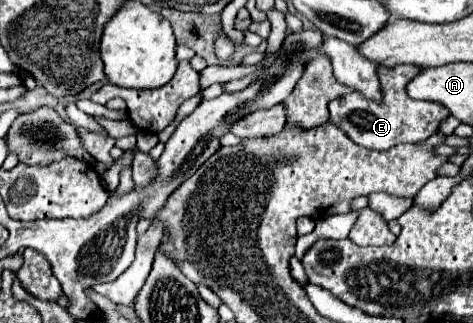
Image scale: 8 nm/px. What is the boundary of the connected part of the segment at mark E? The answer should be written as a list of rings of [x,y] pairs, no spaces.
[[[378,66],[380,70],[380,82],[384,86],[384,102],[376,104],[376,102],[366,102],[366,98],[360,98],[360,94],[346,94],[344,98],[338,98],[338,100],[332,100],[328,110],[330,110],[330,122],[336,124],[340,130],[344,130],[356,144],[368,148],[368,150],[390,150],[398,144],[404,144],[404,142],[424,142],[428,140],[432,134],[438,132],[438,126],[450,116],[448,110],[444,110],[444,106],[436,104],[436,102],[424,102],[424,100],[412,100],[406,96],[406,82],[410,78],[416,76],[416,72],[420,70],[418,66],[394,66],[394,68],[384,68],[384,66]]]

